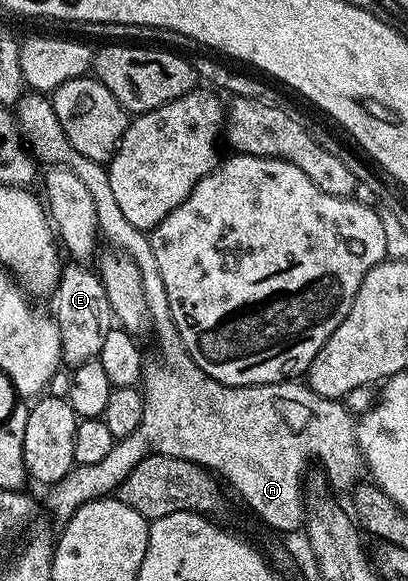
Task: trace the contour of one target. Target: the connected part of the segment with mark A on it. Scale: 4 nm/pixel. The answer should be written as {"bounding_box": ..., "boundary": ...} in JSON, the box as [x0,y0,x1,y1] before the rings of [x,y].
{"bounding_box":[17,93,365,534],"boundary":[[[24,93],[17,103],[17,119],[26,145],[40,163],[62,164],[66,169],[77,172],[77,176],[81,176],[81,180],[85,180],[85,188],[89,188],[89,192],[92,193],[93,200],[97,204],[100,235],[106,241],[108,238],[116,251],[131,258],[141,276],[141,288],[145,292],[145,308],[153,323],[153,330],[155,326],[155,338],[159,341],[155,355],[152,358],[150,355],[143,367],[141,389],[145,404],[145,416],[141,416],[138,432],[129,435],[128,438],[116,441],[109,456],[105,456],[105,460],[101,460],[101,464],[76,465],[70,474],[50,487],[48,494],[51,495],[47,498],[47,506],[51,509],[52,516],[56,518],[56,523],[62,524],[69,521],[73,512],[77,512],[77,508],[81,508],[87,502],[114,495],[118,491],[119,485],[123,483],[125,476],[137,464],[141,464],[141,460],[150,453],[184,458],[216,472],[222,479],[225,479],[225,482],[227,478],[226,485],[228,487],[231,485],[247,501],[248,508],[269,529],[280,530],[283,534],[291,534],[298,526],[300,529],[304,525],[305,471],[308,469],[306,466],[310,458],[316,458],[324,466],[320,467],[325,471],[332,491],[340,492],[339,490],[347,489],[350,491],[360,481],[365,470],[363,454],[359,451],[359,441],[355,435],[356,415],[351,415],[343,407],[342,401],[323,398],[317,392],[313,392],[310,386],[299,380],[257,384],[256,386],[223,386],[217,380],[208,378],[203,373],[203,369],[187,354],[185,344],[179,338],[175,322],[171,319],[169,296],[165,292],[165,280],[161,280],[161,271],[157,269],[157,256],[153,256],[153,244],[148,231],[137,228],[134,224],[129,224],[129,220],[125,220],[125,215],[121,213],[121,207],[117,205],[117,199],[113,196],[113,188],[109,184],[106,165],[81,156],[81,152],[77,152],[73,148],[73,144],[69,144],[69,140],[61,128],[61,120],[57,120],[57,112],[53,112],[53,104],[46,93]]]}

